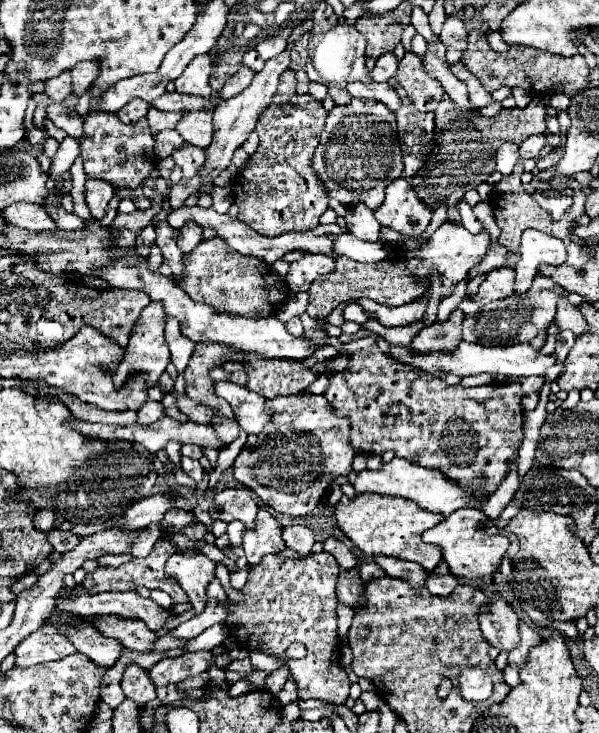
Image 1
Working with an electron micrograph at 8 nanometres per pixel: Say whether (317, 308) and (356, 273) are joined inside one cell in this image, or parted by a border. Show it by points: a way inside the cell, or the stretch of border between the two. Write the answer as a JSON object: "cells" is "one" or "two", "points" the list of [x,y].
{"cells":"one","points":[[337,288]]}

